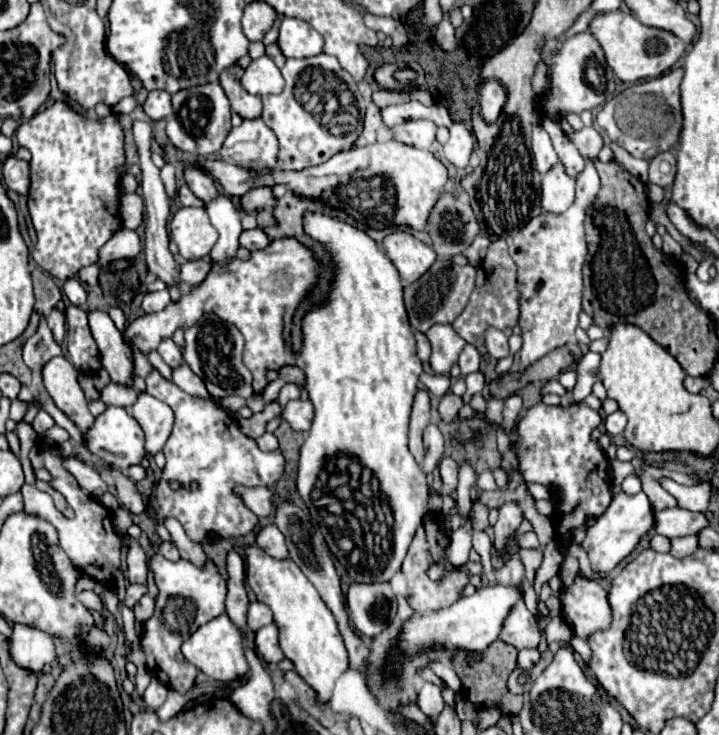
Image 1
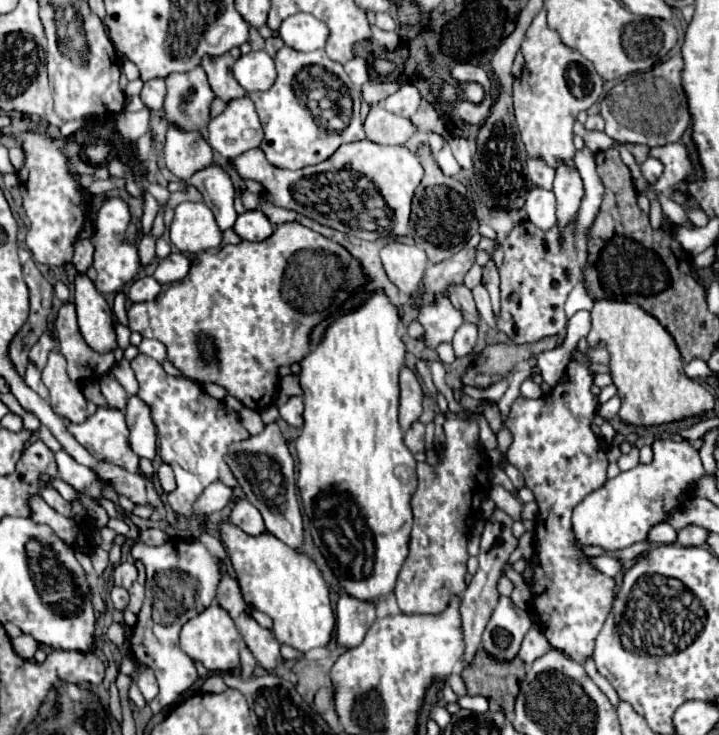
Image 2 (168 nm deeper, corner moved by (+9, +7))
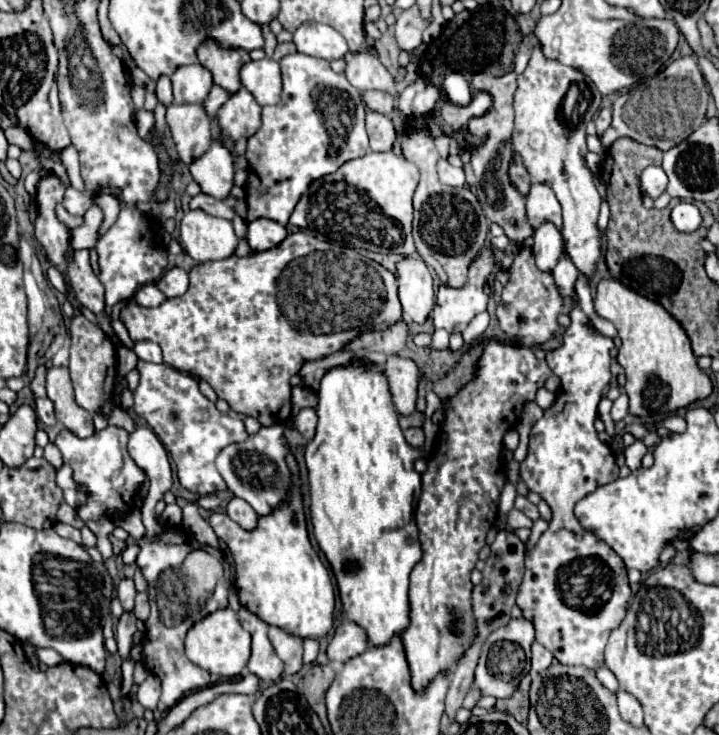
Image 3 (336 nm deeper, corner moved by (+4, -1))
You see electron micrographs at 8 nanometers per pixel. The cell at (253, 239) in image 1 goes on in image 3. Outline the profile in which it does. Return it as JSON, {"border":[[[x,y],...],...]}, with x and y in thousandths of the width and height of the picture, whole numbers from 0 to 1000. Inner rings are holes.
{"border":[[[356,298],[350,303],[345,303],[345,333],[350,336],[350,341],[370,341],[384,336],[395,322],[401,320],[401,314],[378,301],[378,298]]]}

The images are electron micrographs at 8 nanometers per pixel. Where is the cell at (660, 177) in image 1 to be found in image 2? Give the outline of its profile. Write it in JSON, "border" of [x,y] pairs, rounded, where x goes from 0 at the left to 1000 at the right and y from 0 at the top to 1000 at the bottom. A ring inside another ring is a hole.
{"border":[[[903,214],[897,222],[892,222],[892,235],[903,249],[911,249],[922,235],[922,224],[914,216]]]}

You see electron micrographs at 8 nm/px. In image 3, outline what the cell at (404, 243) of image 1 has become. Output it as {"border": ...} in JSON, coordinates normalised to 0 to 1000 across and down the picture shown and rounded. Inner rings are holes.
{"border":[[[562,350],[551,358],[554,401],[562,429],[579,439],[590,439],[606,412],[601,374],[587,352]]]}

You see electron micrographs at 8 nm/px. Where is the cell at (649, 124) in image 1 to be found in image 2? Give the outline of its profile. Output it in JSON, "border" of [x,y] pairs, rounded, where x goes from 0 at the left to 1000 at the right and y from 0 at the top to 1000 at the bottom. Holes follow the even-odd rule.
{"border":[[[936,75],[925,86],[905,94],[911,113],[900,113],[900,99],[875,102],[866,113],[855,116],[836,135],[836,156],[841,162],[841,181],[861,195],[897,195],[903,200],[944,192],[961,167],[955,129],[947,116],[950,78]]]}

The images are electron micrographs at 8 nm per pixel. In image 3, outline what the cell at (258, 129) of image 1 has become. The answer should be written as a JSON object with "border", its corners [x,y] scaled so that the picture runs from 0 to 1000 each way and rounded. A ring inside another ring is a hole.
{"border":[[[337,118],[331,127],[320,129],[320,135],[303,151],[309,189],[328,195],[337,186],[350,186],[364,170],[362,151],[362,143],[345,121]]]}

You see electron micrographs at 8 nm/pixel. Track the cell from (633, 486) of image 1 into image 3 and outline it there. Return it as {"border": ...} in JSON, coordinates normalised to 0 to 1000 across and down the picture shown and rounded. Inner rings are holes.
{"border":[[[885,597],[882,605],[871,608],[868,619],[871,619],[871,633],[876,635],[876,641],[885,641],[893,633],[893,622],[898,619],[898,605]]]}

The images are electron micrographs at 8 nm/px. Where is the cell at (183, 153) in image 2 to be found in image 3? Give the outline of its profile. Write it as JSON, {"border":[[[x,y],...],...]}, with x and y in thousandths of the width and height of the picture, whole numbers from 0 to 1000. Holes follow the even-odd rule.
{"border":[[[245,143],[231,151],[231,167],[239,178],[248,216],[256,224],[267,224],[295,197],[292,162],[281,143]]]}

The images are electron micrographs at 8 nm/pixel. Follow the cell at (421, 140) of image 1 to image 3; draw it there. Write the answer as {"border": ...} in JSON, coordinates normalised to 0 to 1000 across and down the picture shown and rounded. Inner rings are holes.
{"border":[[[512,151],[509,154],[509,178],[515,186],[517,205],[542,205],[551,192],[551,176],[540,156]]]}

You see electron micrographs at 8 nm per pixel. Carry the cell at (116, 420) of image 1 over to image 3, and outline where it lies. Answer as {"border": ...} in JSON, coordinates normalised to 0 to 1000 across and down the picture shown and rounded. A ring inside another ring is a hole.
{"border":[[[150,578],[142,586],[134,586],[128,595],[111,597],[100,586],[86,584],[75,600],[89,622],[89,630],[100,635],[103,652],[117,663],[117,668],[125,671],[122,684],[108,693],[108,701],[122,709],[122,706],[142,706],[142,703],[170,703],[178,698],[189,679],[192,663],[200,657],[200,641],[184,627],[178,619],[175,603],[178,603],[178,589],[170,581]]]}

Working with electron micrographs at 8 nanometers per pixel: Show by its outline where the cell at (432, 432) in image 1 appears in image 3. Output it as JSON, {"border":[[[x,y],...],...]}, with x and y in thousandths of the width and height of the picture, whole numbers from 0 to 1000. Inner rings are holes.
{"border":[[[565,584],[562,586],[562,595],[565,595],[565,600],[576,611],[587,611],[587,605],[590,605],[590,586],[587,584]]]}

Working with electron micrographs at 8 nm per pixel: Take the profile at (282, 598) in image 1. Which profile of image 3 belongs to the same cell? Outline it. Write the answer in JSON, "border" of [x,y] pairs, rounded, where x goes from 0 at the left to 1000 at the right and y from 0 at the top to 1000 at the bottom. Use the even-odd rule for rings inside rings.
{"border":[[[401,619],[401,630],[406,630],[409,668],[398,690],[373,703],[359,703],[359,717],[353,722],[334,720],[334,714],[309,695],[295,698],[292,714],[323,750],[334,820],[373,850],[395,856],[401,864],[442,872],[453,867],[465,850],[465,796],[428,733],[414,671],[414,635],[406,619]]]}

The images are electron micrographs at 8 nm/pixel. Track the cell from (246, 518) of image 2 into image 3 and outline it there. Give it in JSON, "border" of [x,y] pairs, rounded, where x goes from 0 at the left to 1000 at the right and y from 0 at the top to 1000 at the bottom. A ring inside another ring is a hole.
{"border":[[[323,679],[317,687],[314,687],[314,698],[323,709],[328,709],[337,720],[342,722],[350,722],[356,720],[359,714],[359,701],[356,695],[350,695],[350,690],[345,690],[345,684],[339,684],[339,679]]]}

